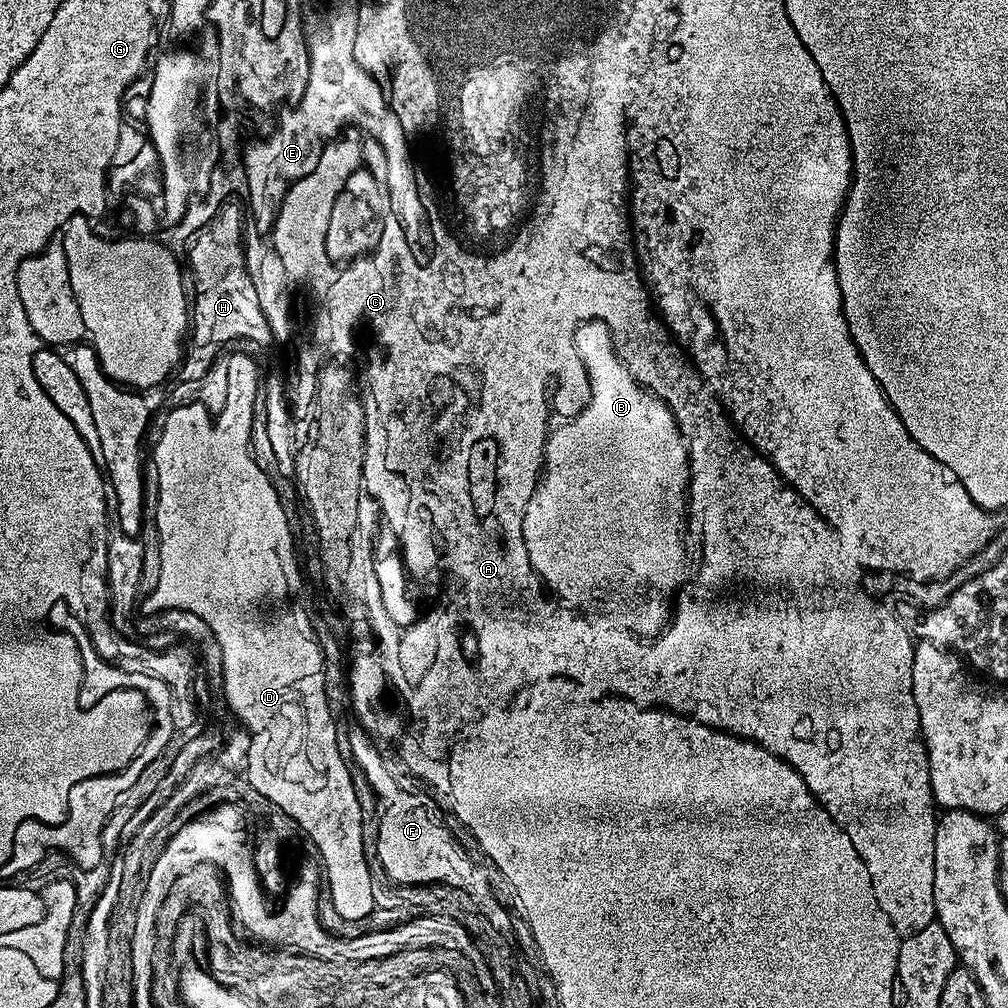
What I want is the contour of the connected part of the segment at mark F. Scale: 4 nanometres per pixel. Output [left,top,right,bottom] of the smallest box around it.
[346,727,509,930]

